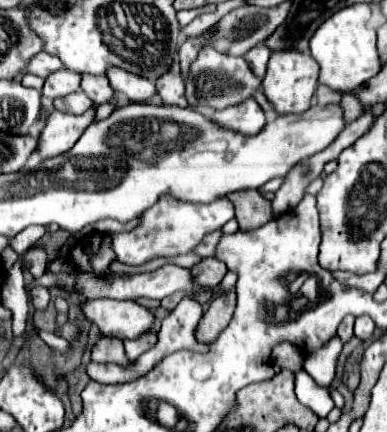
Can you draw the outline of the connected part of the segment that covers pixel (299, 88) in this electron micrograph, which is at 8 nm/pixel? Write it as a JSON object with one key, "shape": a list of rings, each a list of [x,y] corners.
{"shape":[[[287,50],[281,54],[271,54],[267,74],[263,78],[263,90],[267,100],[279,114],[299,114],[311,106],[319,76],[319,64],[309,54],[297,54],[297,50]]]}

